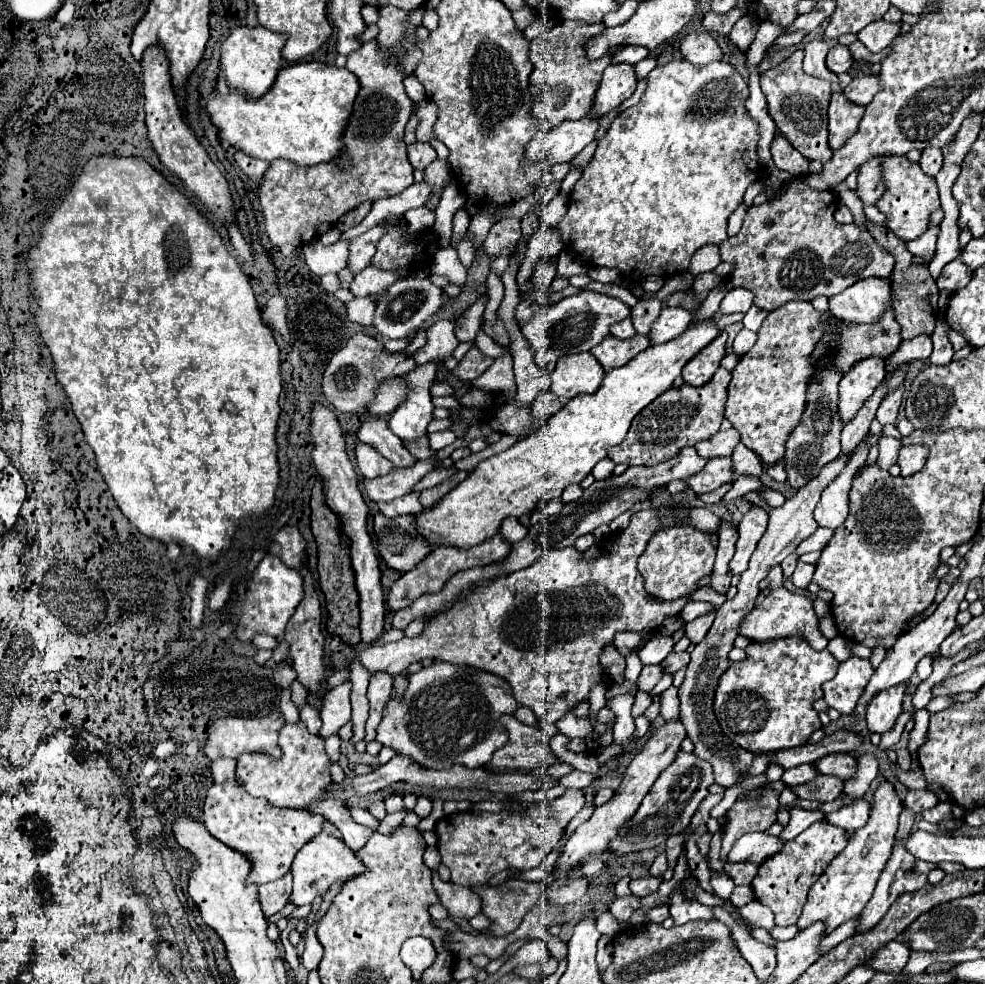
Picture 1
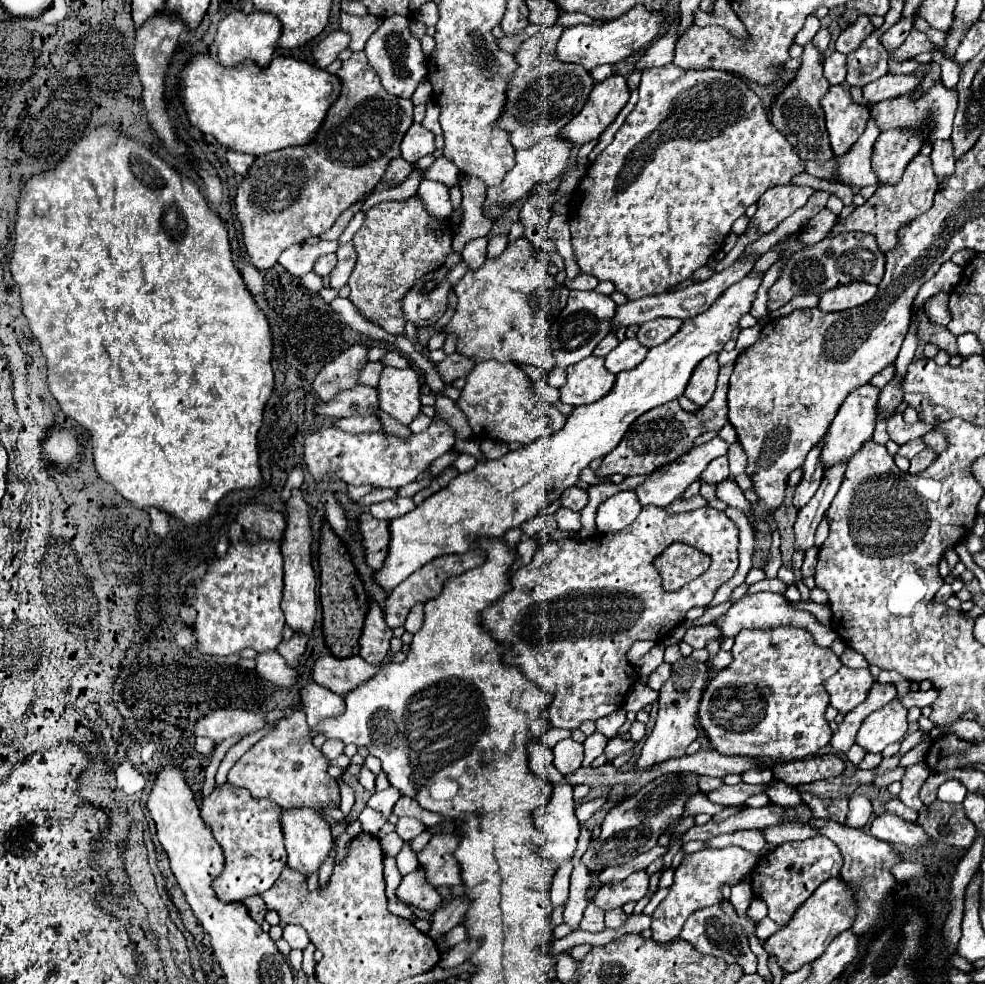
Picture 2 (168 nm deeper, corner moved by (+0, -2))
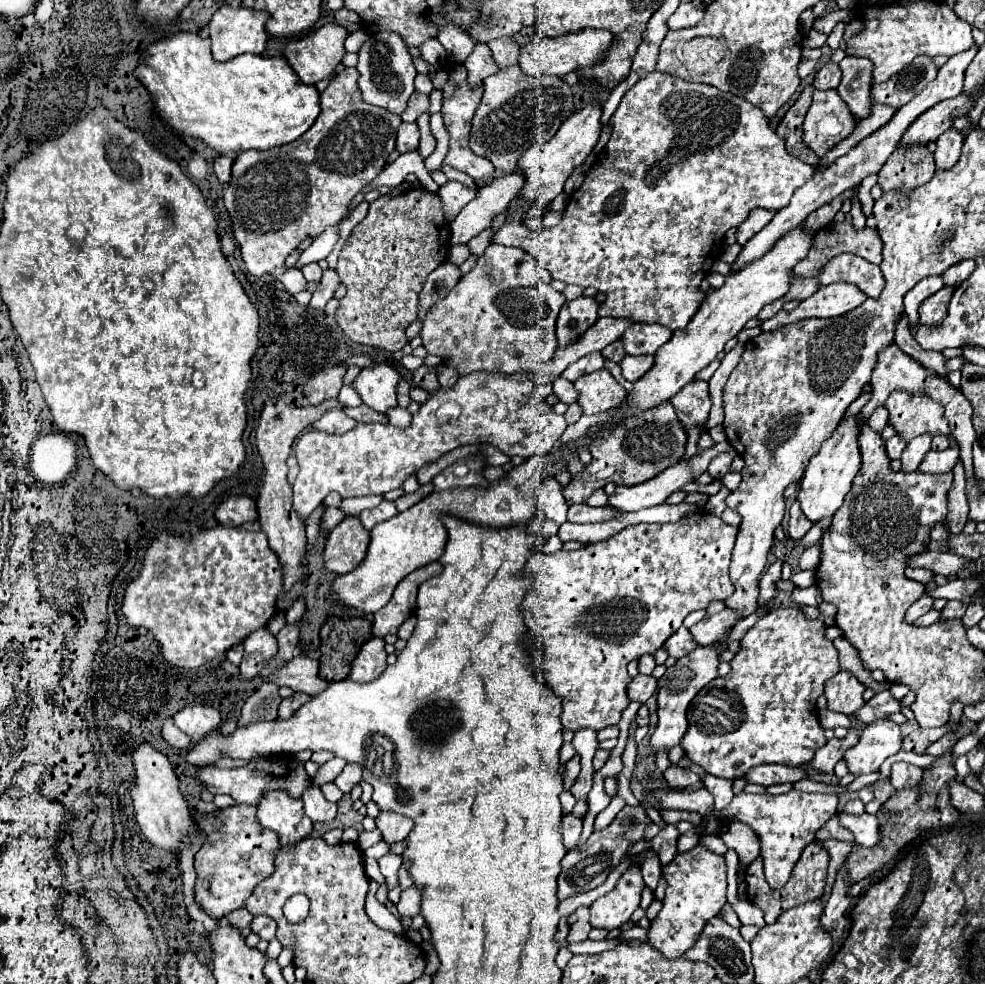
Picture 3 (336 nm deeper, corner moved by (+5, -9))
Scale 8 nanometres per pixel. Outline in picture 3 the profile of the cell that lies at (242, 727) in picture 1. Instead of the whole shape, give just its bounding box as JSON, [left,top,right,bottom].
[173,705,221,739]

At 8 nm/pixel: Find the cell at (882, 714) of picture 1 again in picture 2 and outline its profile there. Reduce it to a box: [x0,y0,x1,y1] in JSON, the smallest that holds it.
[856,698,908,752]

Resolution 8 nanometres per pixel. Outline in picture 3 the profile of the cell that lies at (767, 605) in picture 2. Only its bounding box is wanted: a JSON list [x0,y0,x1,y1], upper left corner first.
[689,609,737,645]

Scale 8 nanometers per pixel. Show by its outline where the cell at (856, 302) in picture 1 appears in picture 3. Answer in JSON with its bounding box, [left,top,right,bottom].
[761,283,865,331]

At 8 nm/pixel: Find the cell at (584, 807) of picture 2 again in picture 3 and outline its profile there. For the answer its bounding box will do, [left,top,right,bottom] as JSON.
[563,815,581,849]

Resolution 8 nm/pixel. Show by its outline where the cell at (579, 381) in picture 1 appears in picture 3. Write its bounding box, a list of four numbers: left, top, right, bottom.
[575,369,627,415]

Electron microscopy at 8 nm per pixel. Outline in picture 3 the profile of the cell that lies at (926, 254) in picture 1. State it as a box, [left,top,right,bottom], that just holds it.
[935,127,963,169]

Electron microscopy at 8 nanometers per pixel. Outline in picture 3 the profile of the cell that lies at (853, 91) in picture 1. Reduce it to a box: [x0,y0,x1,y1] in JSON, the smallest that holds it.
[873,57,937,109]

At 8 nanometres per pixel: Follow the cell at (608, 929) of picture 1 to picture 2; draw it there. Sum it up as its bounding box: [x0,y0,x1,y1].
[580,902,604,932]

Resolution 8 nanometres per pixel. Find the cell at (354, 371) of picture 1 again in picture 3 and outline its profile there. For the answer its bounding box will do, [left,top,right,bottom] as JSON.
[305,365,347,405]

